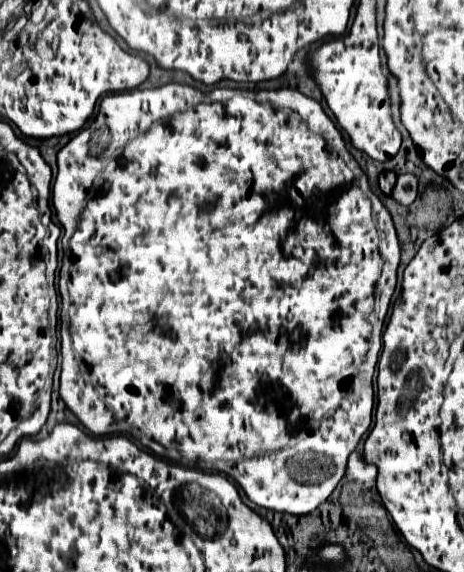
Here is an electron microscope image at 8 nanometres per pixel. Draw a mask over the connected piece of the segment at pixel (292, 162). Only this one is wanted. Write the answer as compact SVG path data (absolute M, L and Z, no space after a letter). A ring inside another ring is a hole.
M166 83L166 85L162 85L162 87L152 87L152 89L132 89L132 91L122 91L122 93L112 93L112 95L106 95L106 97L104 97L104 99L102 99L102 103L100 103L100 109L98 109L98 113L96 113L96 117L94 117L94 121L92 121L92 125L88 125L88 127L84 127L84 129L80 129L80 131L78 131L78 133L76 133L76 135L74 135L74 137L72 137L72 139L70 139L70 141L68 141L68 143L66 143L66 145L64 145L64 147L62 147L62 149L60 149L60 153L58 153L58 175L56 175L56 181L54 181L54 187L52 187L52 203L54 203L54 209L56 209L56 217L58 217L58 221L60 221L60 225L62 225L62 227L64 227L64 237L62 237L62 245L64 245L64 251L66 251L66 263L68 263L68 273L70 273L70 281L68 281L68 291L70 291L70 311L68 311L68 325L66 325L66 329L68 329L68 330L67 330L67 331L66 331L66 330L65 330L65 331L64 331L64 330L63 330L63 329L62 329L62 330L61 330L61 331L60 331L60 340L61 340L61 341L60 341L60 344L61 344L61 349L60 349L60 352L61 352L61 356L62 356L62 363L61 363L61 373L60 373L60 397L62 397L62 401L64 401L64 403L66 403L66 407L68 407L68 409L70 409L70 411L72 411L72 413L74 413L74 415L76 415L76 417L78 417L78 419L80 419L80 421L82 421L82 425L84 425L84 427L86 427L86 429L90 429L90 431L92 431L92 433L94 433L94 435L108 435L108 433L114 433L114 435L118 435L118 433L132 433L132 439L138 439L138 441L140 441L140 443L142 443L142 445L144 445L144 447L146 447L146 449L150 449L150 451L152 451L152 453L156 453L156 455L158 455L158 457L162 457L162 459L166 459L166 461L172 461L172 463L178 463L178 465L184 465L184 467L192 467L192 469L208 469L208 471L220 471L220 473L226 473L226 475L230 475L230 477L232 477L232 479L234 479L234 481L236 481L236 483L238 483L238 485L240 485L240 487L242 487L242 489L244 489L244 491L246 491L246 497L248 497L248 499L250 499L250 501L252 501L252 503L256 503L256 505L260 505L260 507L266 507L266 509L272 509L272 511L278 511L278 513L290 513L290 515L308 515L308 513L310 513L310 511L314 511L314 509L316 509L316 507L318 507L318 505L320 505L320 503L324 503L324 501L326 501L326 499L328 499L328 497L330 497L330 495L332 495L332 491L334 491L334 489L336 489L336 485L338 485L338 483L340 483L340 479L342 479L342 477L344 477L344 471L346 471L346 461L348 461L348 455L350 455L350 453L352 453L352 451L354 451L354 449L356 449L356 445L358 445L358 441L360 441L360 439L362 439L362 435L364 435L364 433L366 433L366 431L368 431L368 427L370 427L370 421L372 421L372 419L370 419L370 417L372 417L372 407L374 407L374 401L372 401L372 375L374 375L374 373L375 373L375 371L376 371L376 370L375 370L375 369L376 369L376 367L377 367L377 363L378 363L378 359L379 359L379 353L380 353L380 352L381 352L381 349L382 349L382 329L384 329L384 321L385 321L385 319L386 319L386 313L388 313L388 307L390 307L390 299L392 299L392 295L394 295L394 289L396 289L396 271L398 271L398 263L400 263L400 245L398 245L398 237L396 237L396 231L394 231L394 225L392 225L392 217L390 217L390 213L388 213L388 211L386 211L386 207L384 207L384 205L382 205L382 201L380 201L380 199L378 199L378 197L376 197L376 195L374 195L374 193L372 193L372 191L370 191L370 185L368 185L368 179L366 179L366 175L364 175L364 173L362 173L362 171L360 171L360 167L358 167L358 163L356 163L356 161L354 161L354 157L352 157L352 155L350 155L350 153L348 153L348 149L346 149L346 143L344 143L344 139L342 139L342 133L340 133L340 131L338 131L338 127L336 127L336 125L334 125L334 121L332 121L332 119L330 119L330 117L328 117L328 115L326 115L326 113L324 113L324 109L322 109L322 105L320 105L320 103L318 103L318 101L314 101L314 99L310 99L310 97L306 97L306 95L302 95L302 93L300 93L300 91L298 91L298 90L297 90L297 89L258 89L258 91L240 91L240 89L238 89L238 91L234 91L234 89L214 89L214 91L208 91L208 93L206 93L206 91L200 91L200 89L198 89L198 87L192 87L192 85L186 85L186 83ZM346 167L348 167L348 169L350 169L350 171L348 171L348 173L350 173L350 175L352 175L352 181L350 181L350 183L346 183L346 179L350 179L350 177L348 177L348 175L346 175L346 173L344 173L344 169L346 169Z

